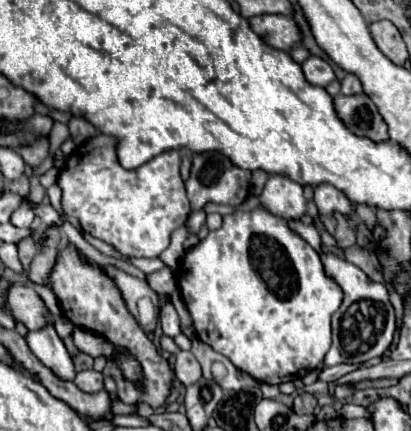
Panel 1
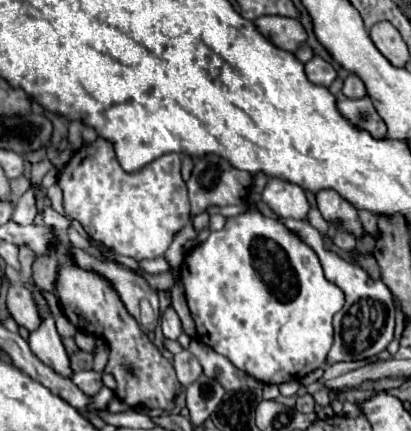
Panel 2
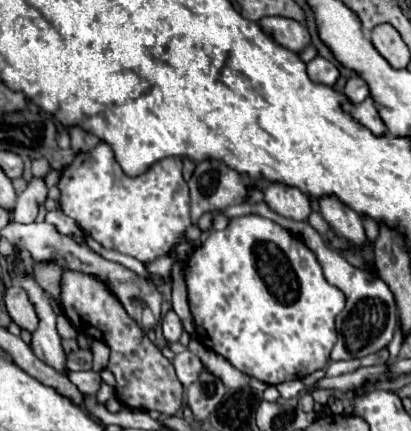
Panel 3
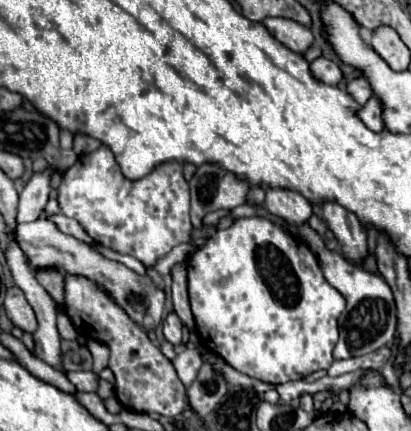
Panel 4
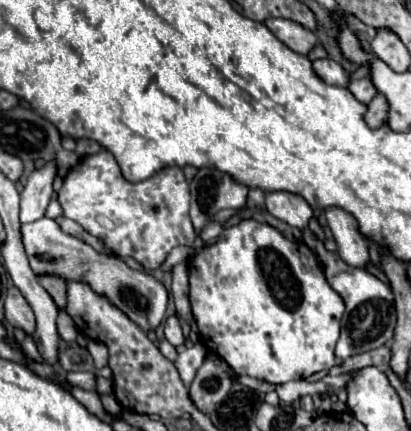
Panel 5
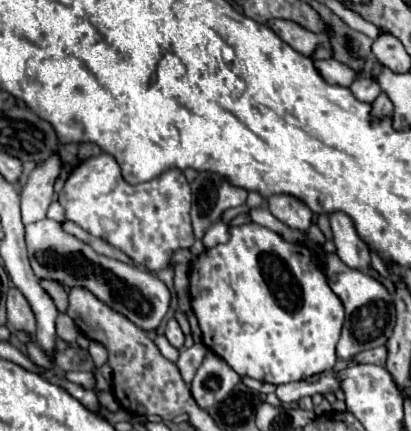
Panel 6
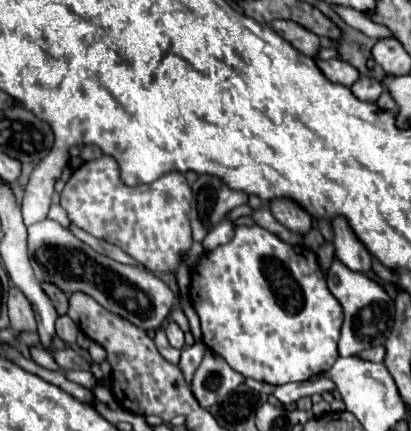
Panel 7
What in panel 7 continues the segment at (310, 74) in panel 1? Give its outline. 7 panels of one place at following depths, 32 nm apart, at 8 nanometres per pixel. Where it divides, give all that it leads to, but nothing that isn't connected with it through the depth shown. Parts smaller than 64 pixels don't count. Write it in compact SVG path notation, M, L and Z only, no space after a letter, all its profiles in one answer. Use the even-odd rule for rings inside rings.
M316 60L316 66L320 68L320 72L330 80L330 82L336 82L336 84L342 84L342 86L352 86L360 74L356 68L352 68L350 64L342 62L342 60Z

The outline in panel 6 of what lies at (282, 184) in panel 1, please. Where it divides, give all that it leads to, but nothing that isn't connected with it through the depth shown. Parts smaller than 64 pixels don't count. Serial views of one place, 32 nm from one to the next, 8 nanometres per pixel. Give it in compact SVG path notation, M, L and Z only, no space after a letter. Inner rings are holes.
M274 194L268 198L268 210L288 224L290 228L296 228L300 232L306 232L312 222L312 210L298 198L290 194Z

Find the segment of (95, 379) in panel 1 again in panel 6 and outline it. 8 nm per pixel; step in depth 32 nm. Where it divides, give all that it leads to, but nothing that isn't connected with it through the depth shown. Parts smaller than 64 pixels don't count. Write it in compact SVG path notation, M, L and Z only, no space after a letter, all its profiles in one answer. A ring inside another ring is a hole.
M66 372L66 378L86 390L94 390L96 388L96 380L94 380L94 374L92 372ZM90 376L92 376L92 382L90 382Z

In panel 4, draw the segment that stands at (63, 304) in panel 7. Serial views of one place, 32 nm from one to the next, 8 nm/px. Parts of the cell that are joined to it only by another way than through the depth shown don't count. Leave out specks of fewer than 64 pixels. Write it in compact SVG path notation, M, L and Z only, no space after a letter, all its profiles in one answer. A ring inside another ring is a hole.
M36 268L36 280L56 304L64 302L64 274L58 268Z

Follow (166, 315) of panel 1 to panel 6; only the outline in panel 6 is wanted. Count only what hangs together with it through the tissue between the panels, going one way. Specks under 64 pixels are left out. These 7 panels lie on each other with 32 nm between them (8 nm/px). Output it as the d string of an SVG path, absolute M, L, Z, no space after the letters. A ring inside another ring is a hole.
M170 318L166 324L166 338L174 348L180 348L184 344L184 334L182 334L182 330L174 318Z

